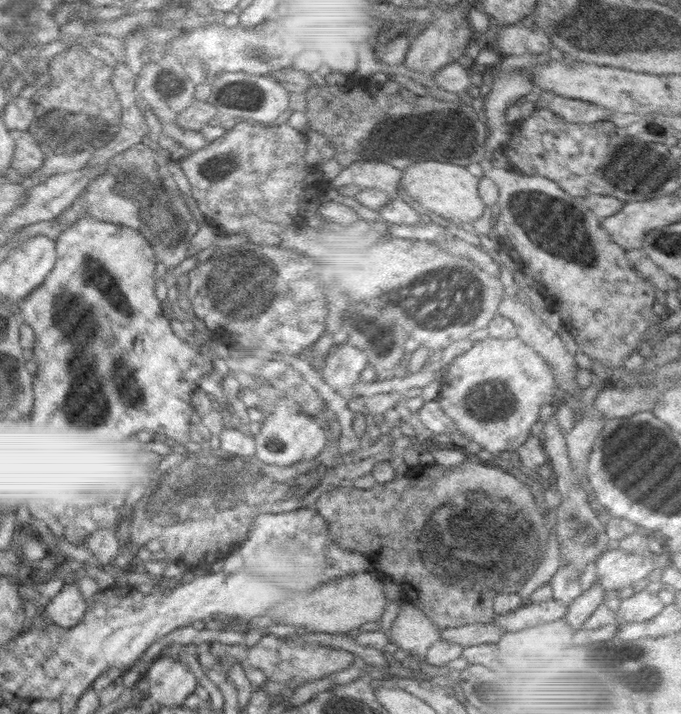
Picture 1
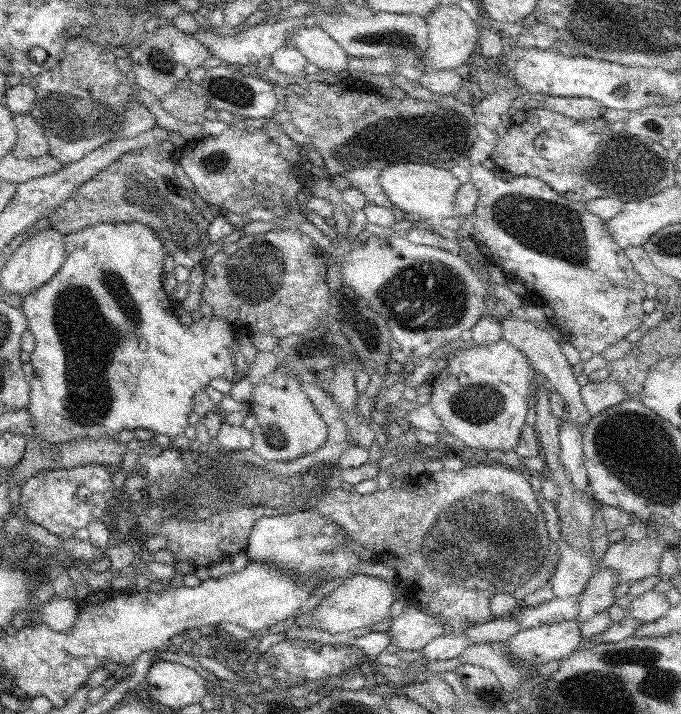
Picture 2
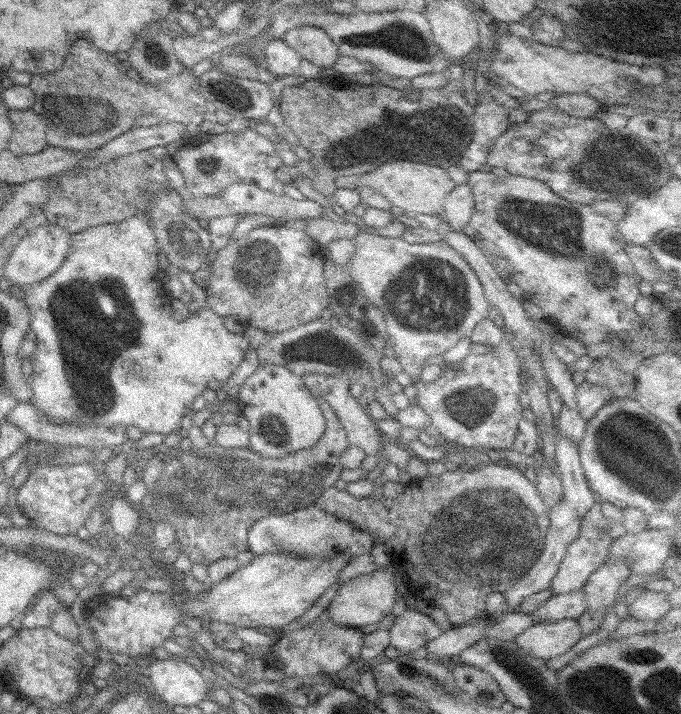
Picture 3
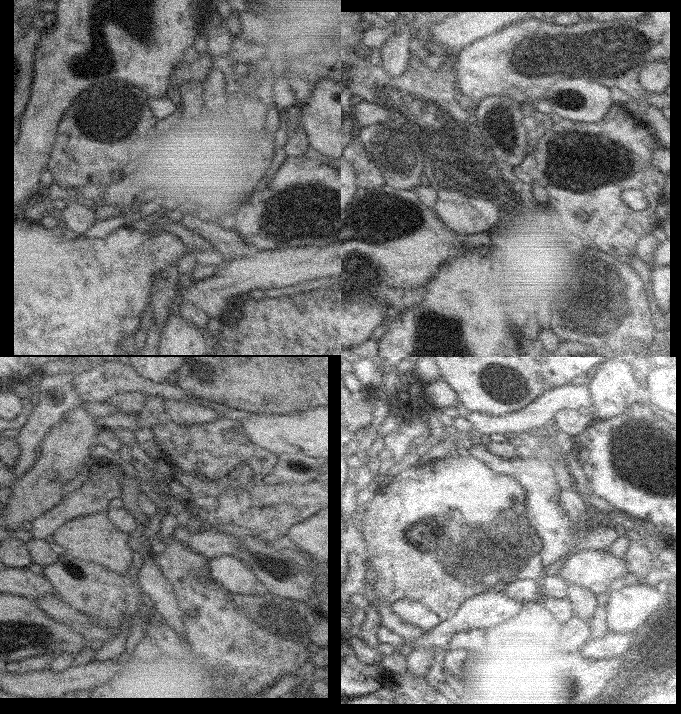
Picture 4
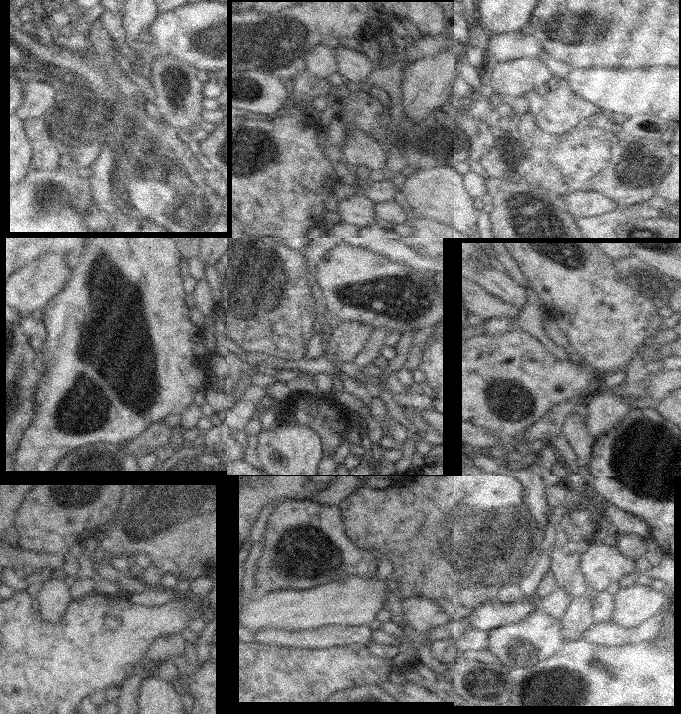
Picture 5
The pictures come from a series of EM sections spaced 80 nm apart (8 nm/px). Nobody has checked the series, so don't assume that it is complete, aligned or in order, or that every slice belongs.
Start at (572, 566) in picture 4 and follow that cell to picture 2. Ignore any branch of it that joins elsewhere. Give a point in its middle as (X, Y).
(630, 561)

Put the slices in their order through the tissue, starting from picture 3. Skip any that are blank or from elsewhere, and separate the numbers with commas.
3, 2, 1, 5, 4

